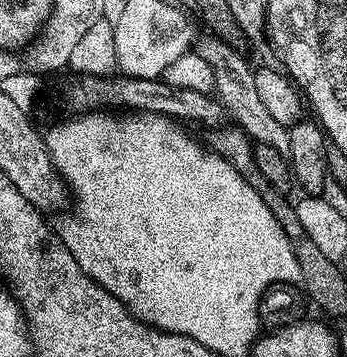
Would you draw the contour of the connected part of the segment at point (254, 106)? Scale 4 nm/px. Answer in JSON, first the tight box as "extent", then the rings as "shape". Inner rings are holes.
{"extent":[195,36,289,153],"shape":[[[206,36],[195,46],[195,53],[207,60],[217,77],[216,97],[225,108],[226,115],[236,125],[240,126],[243,133],[256,144],[271,144],[279,153],[289,153],[289,127],[278,124],[273,117],[267,113],[267,107],[259,100],[255,92],[254,67],[245,63],[245,58],[238,49],[229,46],[216,36]]]}

